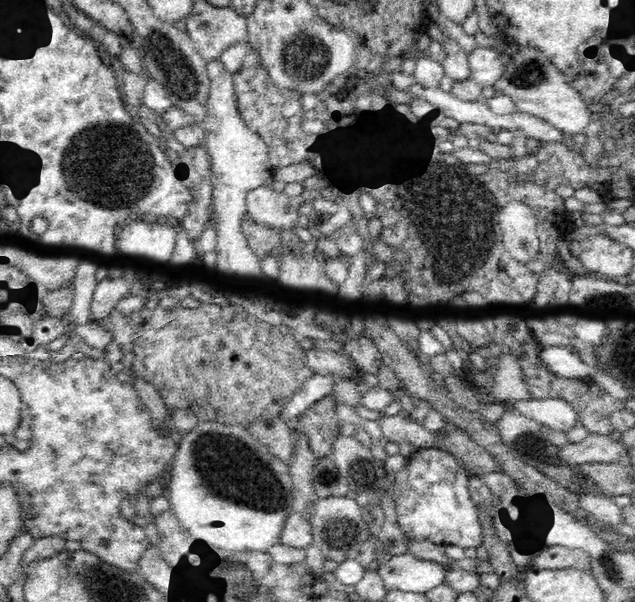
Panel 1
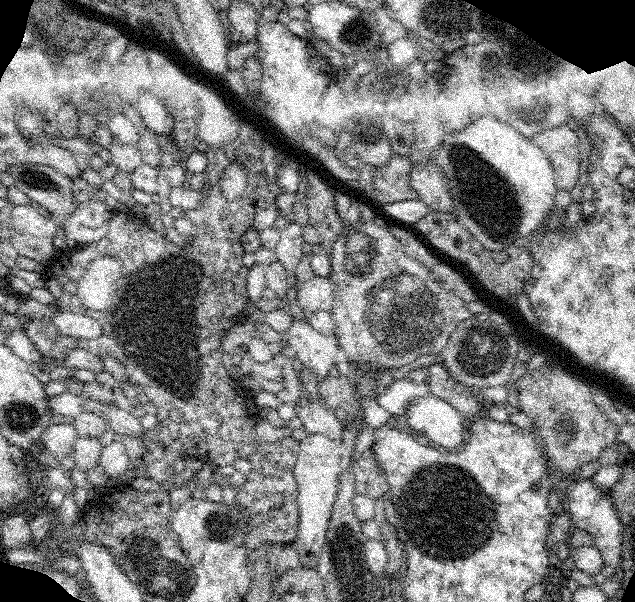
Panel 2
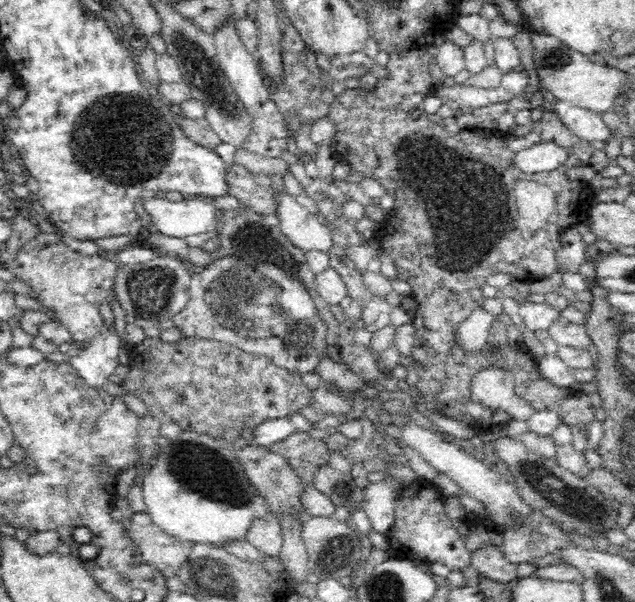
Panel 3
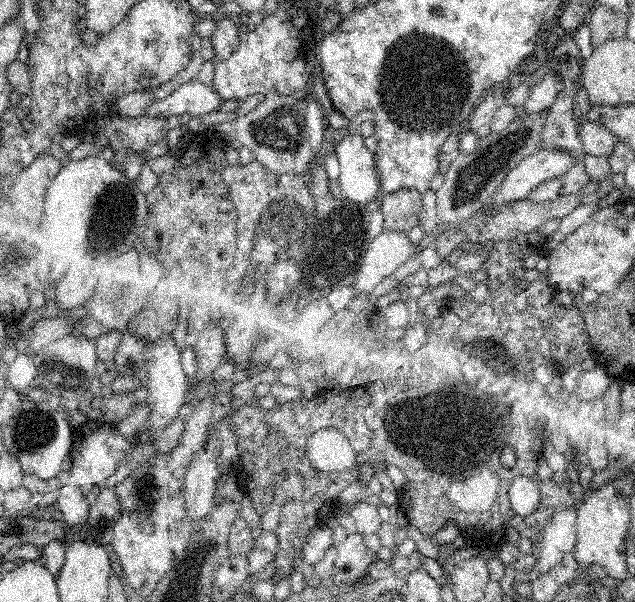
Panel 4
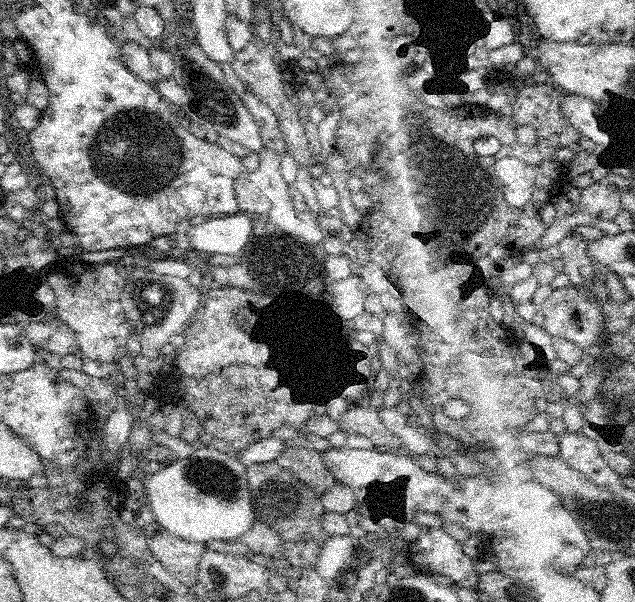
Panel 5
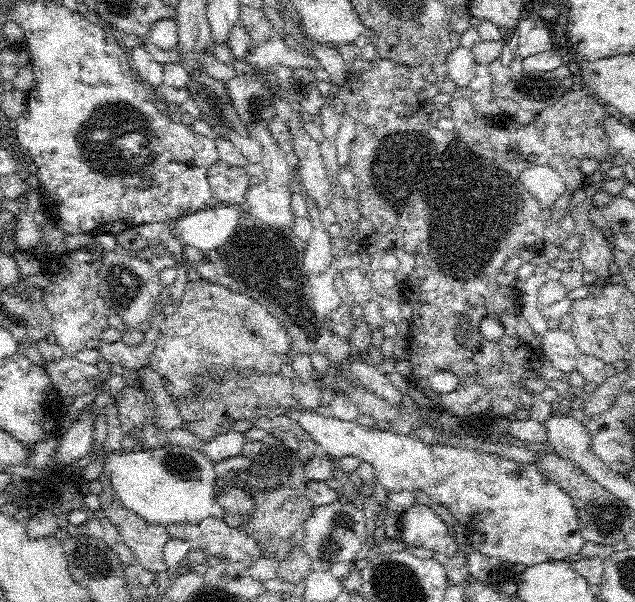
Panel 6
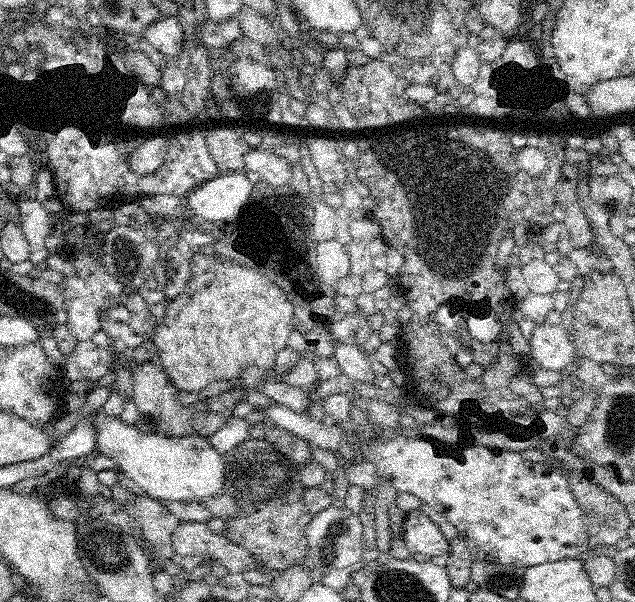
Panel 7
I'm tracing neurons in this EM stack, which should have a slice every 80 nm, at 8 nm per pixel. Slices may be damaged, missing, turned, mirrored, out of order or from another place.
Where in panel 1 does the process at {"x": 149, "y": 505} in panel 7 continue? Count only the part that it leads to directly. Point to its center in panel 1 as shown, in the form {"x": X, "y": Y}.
{"x": 176, "y": 546}

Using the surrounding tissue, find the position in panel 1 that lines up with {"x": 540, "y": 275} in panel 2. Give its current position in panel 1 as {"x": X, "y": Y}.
{"x": 144, "y": 418}

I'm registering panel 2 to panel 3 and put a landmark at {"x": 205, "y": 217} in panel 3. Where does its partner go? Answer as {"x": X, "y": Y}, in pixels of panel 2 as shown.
{"x": 405, "y": 406}

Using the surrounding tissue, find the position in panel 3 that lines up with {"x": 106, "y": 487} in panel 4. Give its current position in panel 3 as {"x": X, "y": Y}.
{"x": 464, "y": 564}

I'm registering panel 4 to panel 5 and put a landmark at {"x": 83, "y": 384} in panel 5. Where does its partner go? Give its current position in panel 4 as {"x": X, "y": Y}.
{"x": 188, "y": 68}

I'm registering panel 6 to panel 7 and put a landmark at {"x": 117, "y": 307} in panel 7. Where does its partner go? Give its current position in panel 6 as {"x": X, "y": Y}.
{"x": 108, "y": 325}

